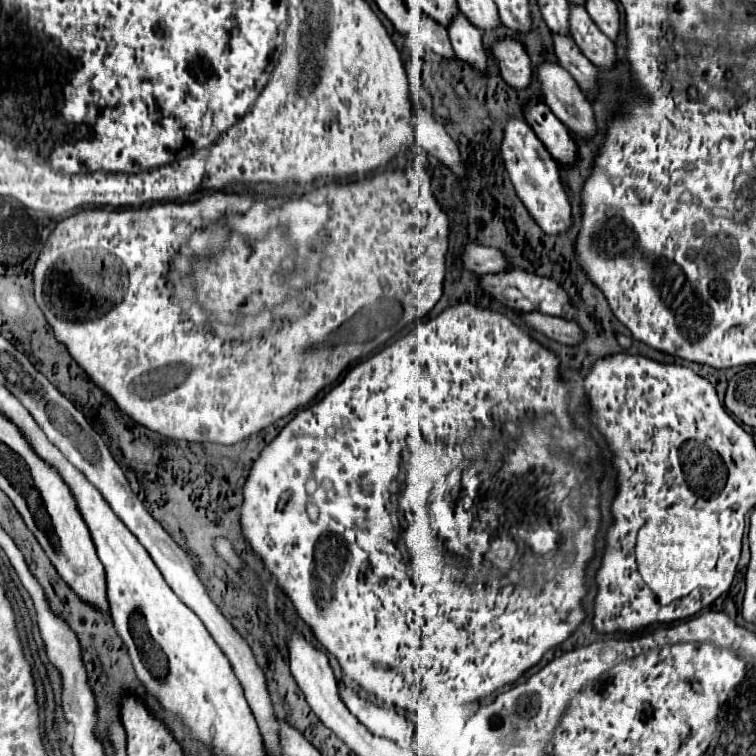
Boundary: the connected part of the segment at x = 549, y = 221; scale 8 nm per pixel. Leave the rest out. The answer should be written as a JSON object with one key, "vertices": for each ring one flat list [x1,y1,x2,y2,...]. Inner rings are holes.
{"vertices":[[508,116,504,122,504,138,500,144,502,160,508,170,508,176,516,188,516,194,526,204,528,212,540,224,546,234,560,234,570,226,570,204,566,200,564,188,560,184,558,164,546,150,546,146,536,138,532,128,514,116]]}

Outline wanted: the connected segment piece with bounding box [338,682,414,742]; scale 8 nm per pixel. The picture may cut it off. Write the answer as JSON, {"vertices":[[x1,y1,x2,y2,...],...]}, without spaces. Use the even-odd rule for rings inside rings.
{"vertices":[[338,682,338,694,344,706,358,718,360,724,368,728,374,736,390,738,394,742,402,740,402,734,414,734,414,724,398,714,394,708,372,704,366,698,360,698,358,692,350,690,344,682]]}

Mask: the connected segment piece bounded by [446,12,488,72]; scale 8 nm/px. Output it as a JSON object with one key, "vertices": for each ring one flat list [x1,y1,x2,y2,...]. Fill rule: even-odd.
{"vertices":[[458,12,446,26,448,38,452,42,452,48,458,58,470,62,476,70,484,72,486,70,486,48,482,44,480,30,468,22,468,18]]}

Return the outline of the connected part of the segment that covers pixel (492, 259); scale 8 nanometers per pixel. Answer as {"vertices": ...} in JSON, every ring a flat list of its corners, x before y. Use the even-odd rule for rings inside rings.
{"vertices":[[478,244,464,246,460,260,462,260,464,268,474,274,488,274,488,272,506,270,506,260,500,250,478,246]]}

